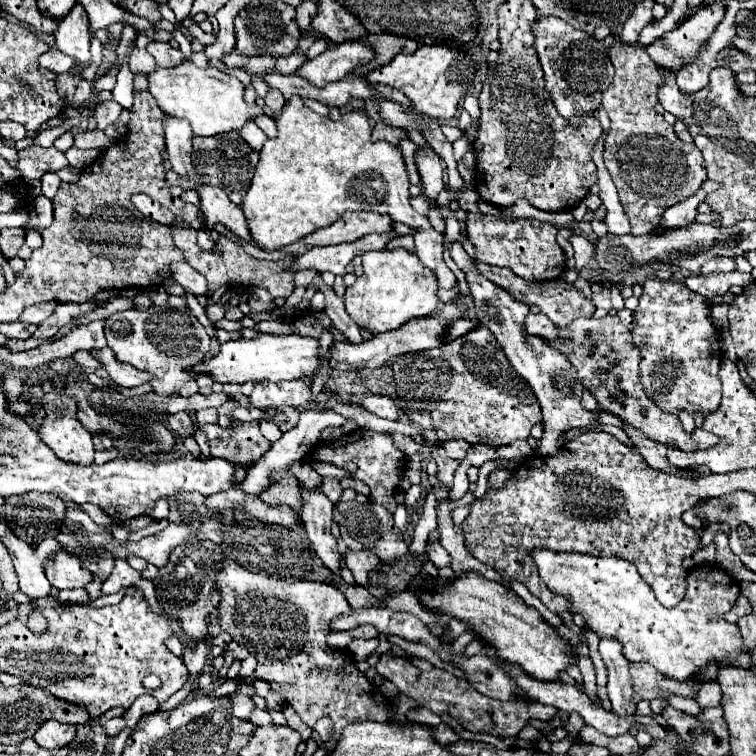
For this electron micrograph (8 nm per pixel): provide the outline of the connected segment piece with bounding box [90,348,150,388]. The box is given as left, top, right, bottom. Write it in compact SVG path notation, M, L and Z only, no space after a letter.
M110 348L92 350L90 354L100 360L100 364L106 368L106 372L110 374L110 378L112 378L116 384L120 384L120 386L134 388L134 386L140 386L140 384L144 384L144 382L150 380L150 374L140 372L140 370L132 368L130 364L124 364L124 362L116 360L116 356L112 356L112 350L110 350Z

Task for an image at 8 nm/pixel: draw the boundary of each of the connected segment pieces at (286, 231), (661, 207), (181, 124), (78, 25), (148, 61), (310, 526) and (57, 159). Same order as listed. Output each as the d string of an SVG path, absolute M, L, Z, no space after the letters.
M292 96L288 100L288 104L282 108L282 112L278 114L276 124L278 124L278 136L264 142L252 184L240 204L240 208L248 220L250 236L262 250L268 250L268 252L282 250L282 248L306 238L308 234L316 232L318 228L326 228L326 226L334 224L348 210L368 210L368 212L388 214L388 216L392 216L392 220L408 224L410 228L420 228L420 232L416 232L416 236L414 236L416 256L420 258L420 262L424 266L428 266L436 274L438 288L452 290L458 286L454 272L442 260L444 234L436 232L432 228L432 224L428 224L428 218L420 216L410 206L410 194L408 194L410 182L408 182L408 174L406 174L406 166L404 166L400 148L394 148L388 142L372 144L370 142L372 120L364 112L348 112L340 120L334 122L334 120L320 116L320 114L312 112L310 108L306 108L302 104L300 96Z
M612 46L610 48L610 60L616 68L614 80L608 86L608 90L602 92L602 106L610 116L612 128L606 134L604 144L604 164L618 188L620 202L624 206L624 212L632 224L632 236L646 236L652 228L660 224L660 218L668 206L674 206L688 198L690 194L696 194L702 182L706 180L706 168L702 152L694 144L684 144L674 128L662 118L662 114L656 112L658 104L658 90L664 84L664 76L658 70L658 66L650 60L648 52L642 46Z
M166 116L164 132L166 132L166 152L172 170L182 178L192 176L192 172L196 170L192 168L192 158L190 158L192 138L194 138L190 124L186 124L186 120Z
M76 4L62 20L60 28L54 32L56 48L74 60L78 60L76 68L70 70L70 76L82 78L84 68L90 64L90 36L88 36L88 16L86 10Z
M134 48L134 50L132 50L128 64L130 64L130 70L132 70L132 72L140 72L140 74L152 72L152 70L156 68L154 58L152 58L146 50L140 50L140 48Z
M302 490L302 498L304 498L304 508L302 508L304 524L302 526L308 532L308 540L312 548L316 550L322 564L330 572L334 572L336 576L342 576L340 572L342 558L340 558L340 552L336 550L336 540L330 532L334 504L322 492L312 494L308 490Z
M30 146L18 152L18 170L24 180L40 180L46 172L58 172L68 168L68 160L64 152L42 146Z

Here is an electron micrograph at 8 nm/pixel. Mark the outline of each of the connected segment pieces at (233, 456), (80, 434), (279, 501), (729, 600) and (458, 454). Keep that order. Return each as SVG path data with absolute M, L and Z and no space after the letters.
M258 422L234 424L230 428L222 428L218 424L204 424L204 434L210 440L210 452L216 458L226 458L230 462L250 466L268 452L272 446L270 440L258 428Z
M44 394L42 406L46 410L46 420L40 426L40 438L54 450L54 454L66 462L74 464L92 464L94 462L94 446L92 446L92 436L84 430L80 420L76 420L76 400L64 394Z
M290 472L276 474L276 484L262 492L260 498L268 506L290 506L294 516L300 518L300 484Z
M532 550L532 558L546 586L556 594L566 596L572 604L572 612L582 614L588 628L600 638L616 638L630 662L646 662L662 676L672 676L680 682L696 680L696 702L700 704L700 710L716 708L722 700L718 680L698 682L710 662L752 670L752 656L744 650L738 626L724 618L740 596L740 586L718 564L694 566L686 576L686 594L682 602L674 608L664 608L638 574L638 568L628 560L552 550Z
M446 440L444 442L444 448L446 448L446 452L448 452L450 458L462 460L466 456L466 450L470 448L470 444L464 442L464 440Z

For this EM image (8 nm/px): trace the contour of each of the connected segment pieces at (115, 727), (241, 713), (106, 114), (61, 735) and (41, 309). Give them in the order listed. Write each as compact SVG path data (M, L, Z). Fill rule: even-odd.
M122 716L112 718L112 720L108 720L108 722L104 724L104 732L108 732L108 736L110 736L110 738L118 736L122 728L124 728L124 718L122 718Z
M238 692L236 696L232 696L232 708L234 708L234 716L236 716L236 718L246 720L246 718L252 714L252 710L254 710L256 706L254 706L252 698L248 698L246 694Z
M116 100L104 102L104 104L98 108L98 112L96 112L96 128L104 130L104 128L108 128L110 124L114 124L114 122L118 120L118 116L122 114L122 110L124 110L124 108L122 108Z
M48 720L38 728L38 732L34 734L34 740L50 752L58 752L64 746L68 746L74 736L76 736L76 726L62 724L56 720Z
M44 302L44 304L36 304L36 306L28 306L22 314L20 320L24 322L32 322L32 324L40 324L44 318L48 318L54 312L54 306L58 302Z

